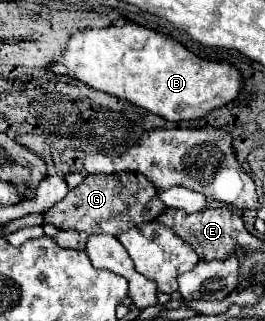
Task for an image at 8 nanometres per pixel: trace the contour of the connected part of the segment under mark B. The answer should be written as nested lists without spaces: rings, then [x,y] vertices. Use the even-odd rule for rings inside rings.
[[[137,23],[75,33],[59,63],[73,69],[73,77],[79,81],[113,93],[167,121],[205,117],[209,111],[235,101],[243,91],[243,77],[229,61],[201,59],[179,41]]]

